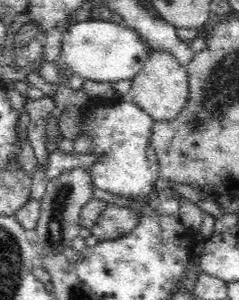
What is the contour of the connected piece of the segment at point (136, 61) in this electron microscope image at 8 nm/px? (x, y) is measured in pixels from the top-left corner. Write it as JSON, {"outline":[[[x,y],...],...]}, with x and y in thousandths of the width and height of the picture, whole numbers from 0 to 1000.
{"outline":[[[372,60],[289,83],[264,103],[259,197],[301,227],[305,243],[351,267],[397,273],[490,273],[552,267],[615,207],[628,160],[552,93],[464,70]]]}

